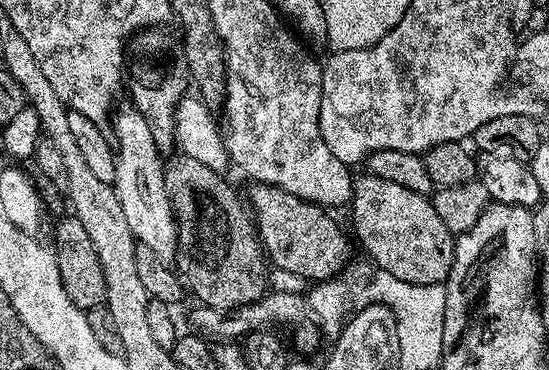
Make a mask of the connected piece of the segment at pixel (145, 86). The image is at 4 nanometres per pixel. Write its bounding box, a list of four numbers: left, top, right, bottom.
[127,26,191,154]

